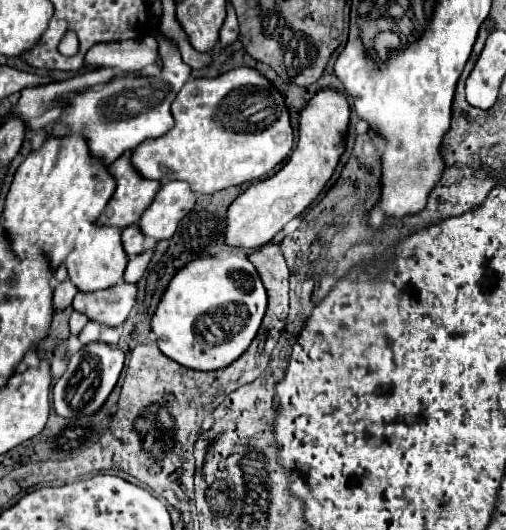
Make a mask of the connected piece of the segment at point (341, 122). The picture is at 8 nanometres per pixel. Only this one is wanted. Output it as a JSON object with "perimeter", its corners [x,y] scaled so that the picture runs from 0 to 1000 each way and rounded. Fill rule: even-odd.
{"perimeter":[[[656,166],[628,170],[593,211],[589,234],[589,275],[557,321],[538,336],[502,343],[455,385],[447,430],[451,464],[502,472],[530,460],[585,404],[597,404],[628,374],[684,283],[680,260],[692,234],[692,196],[684,177]]]}

